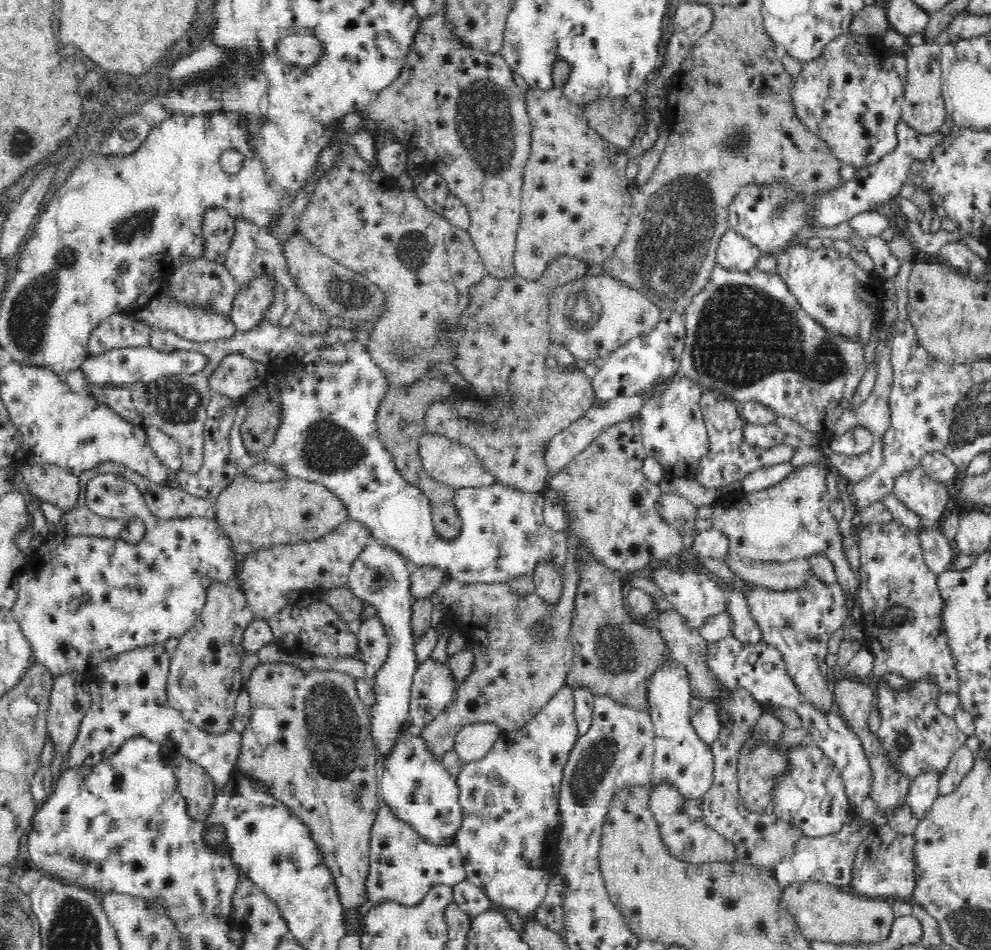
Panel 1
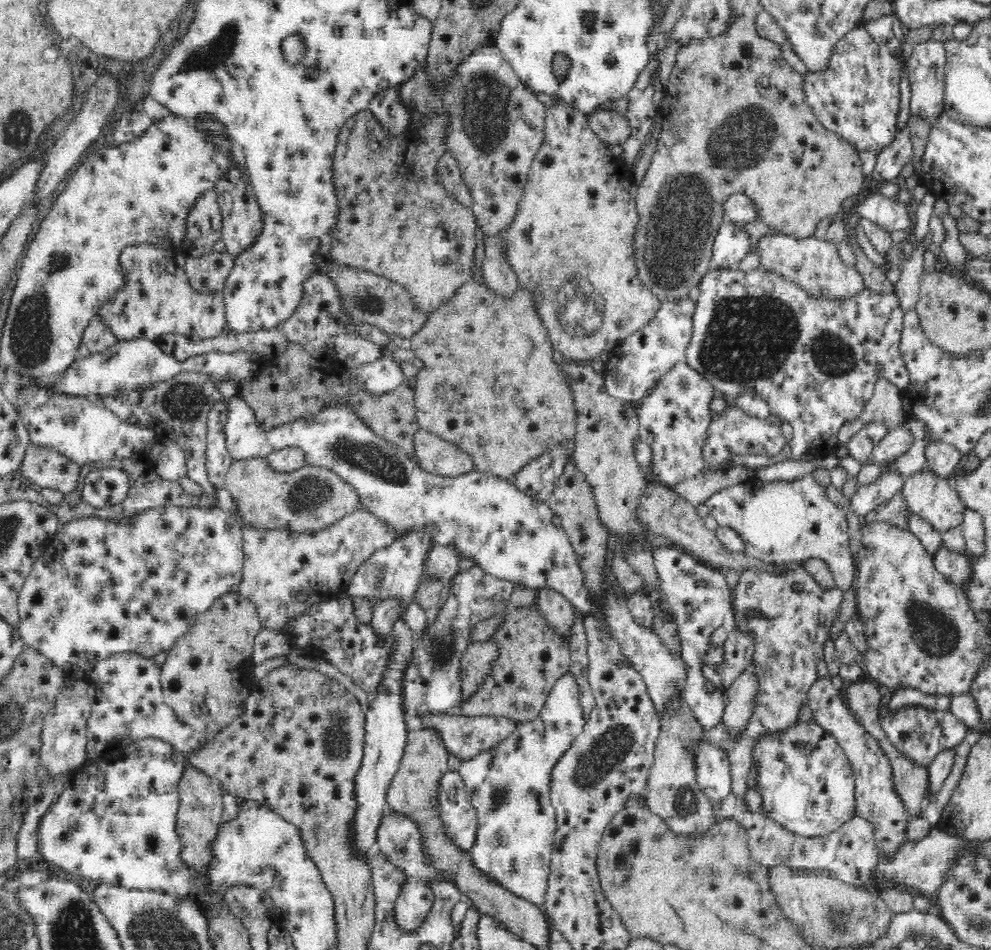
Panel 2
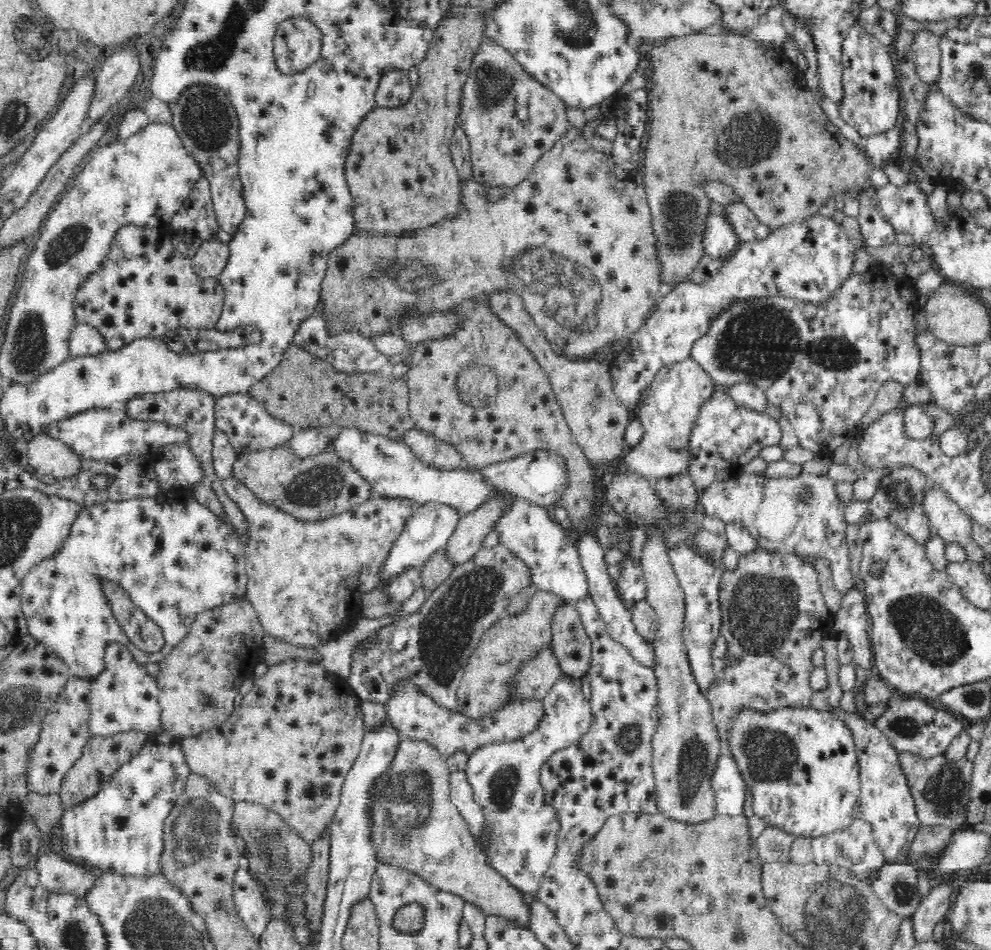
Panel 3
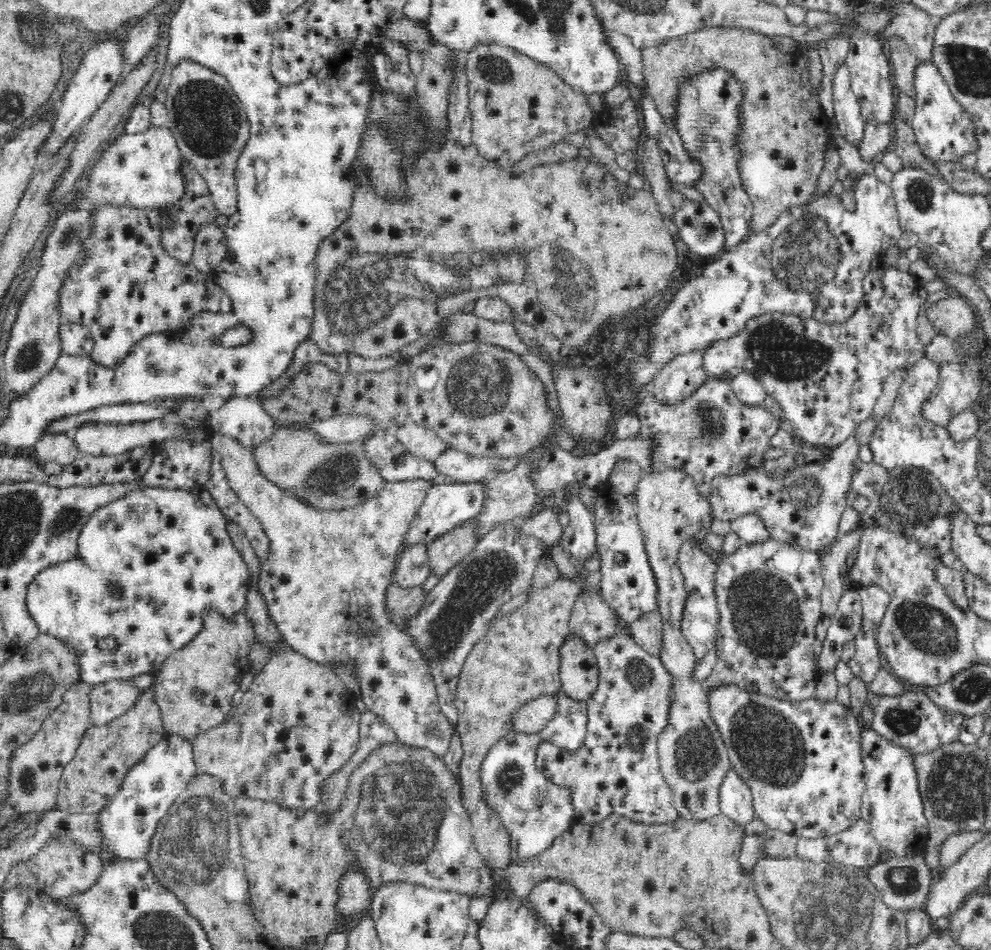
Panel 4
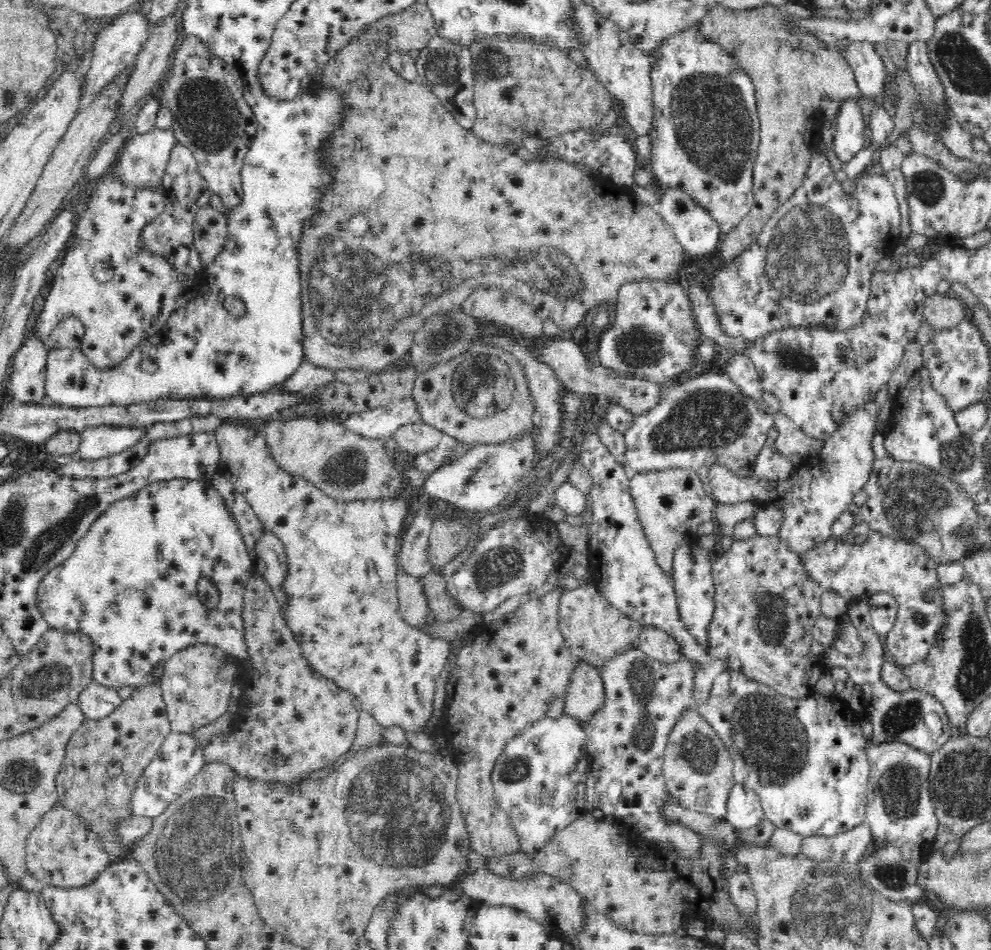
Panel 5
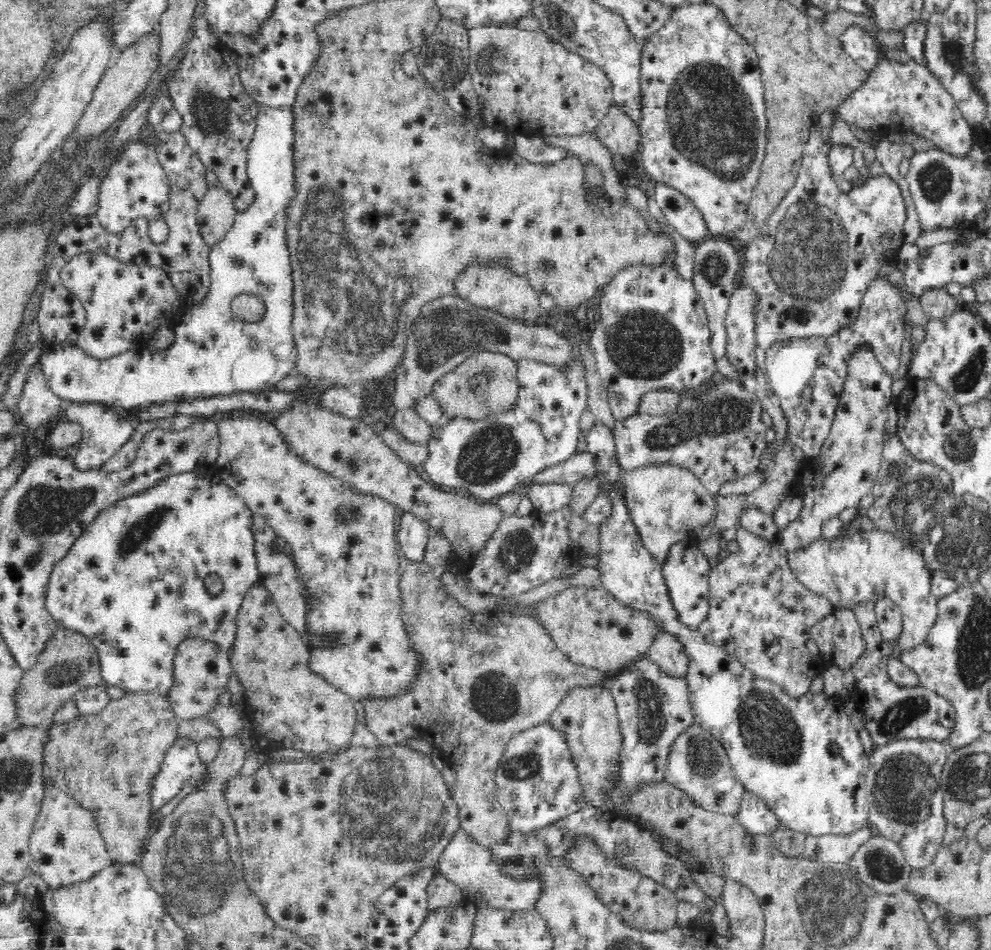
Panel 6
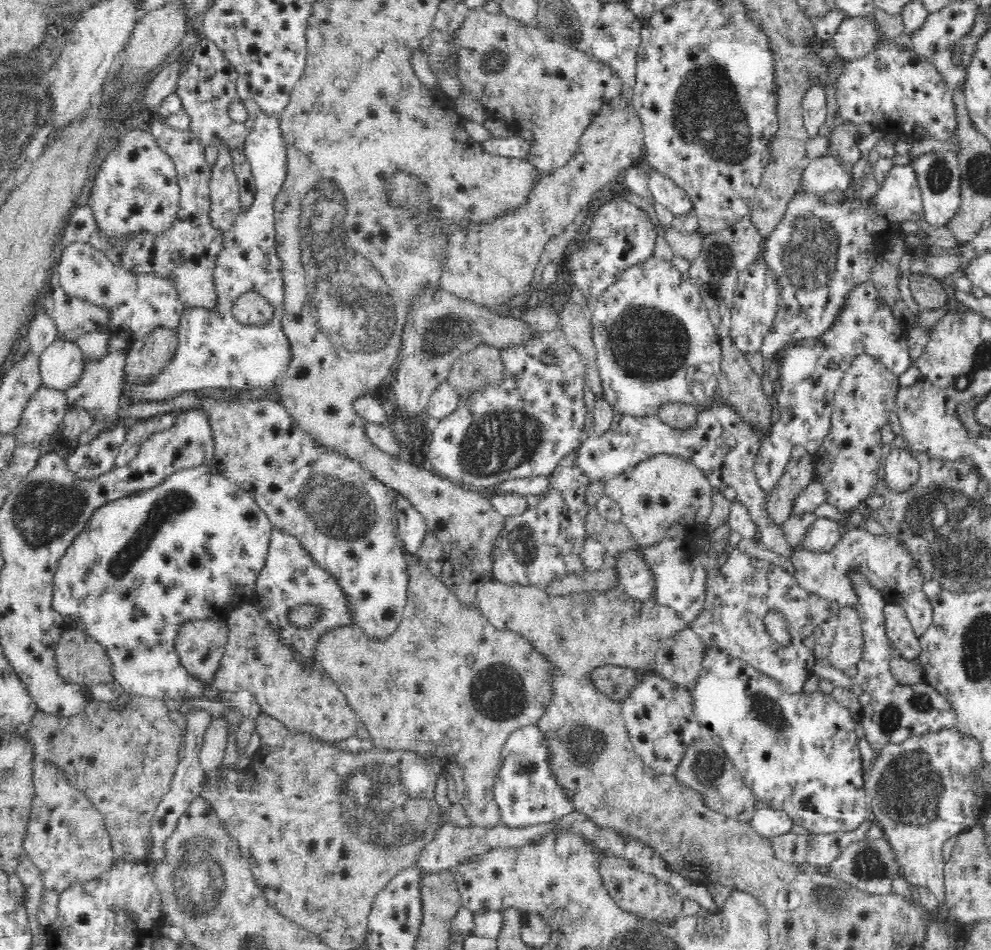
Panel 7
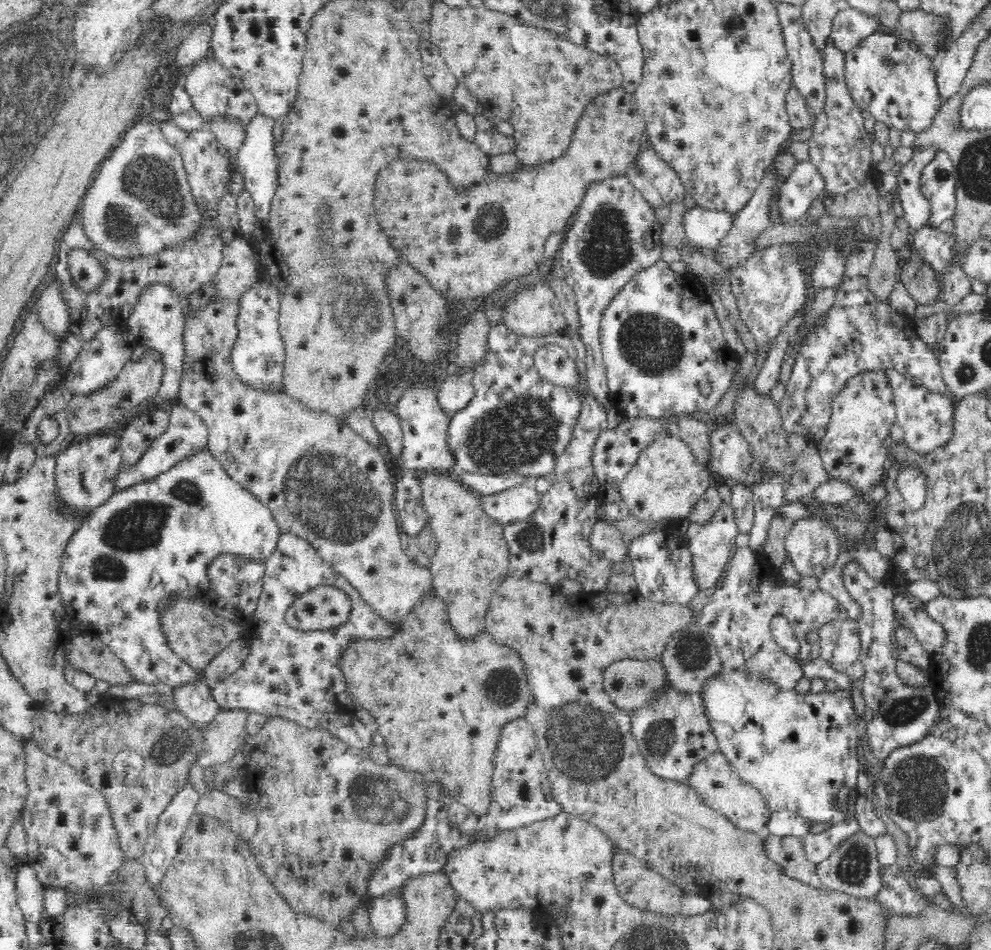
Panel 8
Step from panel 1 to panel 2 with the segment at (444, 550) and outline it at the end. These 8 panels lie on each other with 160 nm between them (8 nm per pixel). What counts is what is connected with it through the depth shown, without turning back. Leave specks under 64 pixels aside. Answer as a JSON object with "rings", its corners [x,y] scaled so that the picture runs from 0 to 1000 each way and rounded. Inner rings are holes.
{"rings":[[[386,373],[383,379],[373,383],[367,383],[363,387],[357,387],[356,396],[359,403],[369,407],[372,413],[379,416],[396,412],[409,399],[404,382]],[[240,414],[230,421],[223,421],[230,433],[227,459],[232,481],[235,484],[246,484],[255,481],[268,481],[274,475],[292,469],[302,469],[310,477],[310,488],[331,493],[345,501],[361,517],[364,534],[373,536],[385,547],[391,547],[407,562],[416,560],[428,551],[440,551],[442,561],[439,574],[460,572],[464,579],[464,587],[478,588],[478,594],[486,595],[492,603],[529,615],[542,621],[552,619],[564,623],[572,629],[584,644],[592,646],[599,641],[597,622],[591,615],[591,603],[585,595],[584,585],[577,576],[576,567],[566,554],[559,552],[561,542],[553,528],[541,526],[521,516],[513,504],[503,500],[476,495],[462,501],[448,501],[428,496],[424,488],[411,478],[408,472],[393,466],[370,451],[357,435],[349,428],[330,428],[319,439],[307,439],[297,445],[285,447],[276,452],[263,452],[259,447],[257,433]]]}

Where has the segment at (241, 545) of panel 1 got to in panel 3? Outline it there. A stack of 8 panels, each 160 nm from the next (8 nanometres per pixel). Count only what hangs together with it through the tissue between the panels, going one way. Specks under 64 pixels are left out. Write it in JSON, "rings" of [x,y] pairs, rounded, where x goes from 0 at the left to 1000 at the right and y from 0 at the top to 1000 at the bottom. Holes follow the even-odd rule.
{"rings":[[[291,465],[280,471],[249,476],[241,480],[234,499],[258,518],[262,525],[268,529],[276,529],[279,534],[287,536],[303,547],[329,547],[335,542],[343,541],[369,528],[376,521],[375,511],[371,508],[369,502],[363,500],[351,484],[344,484],[337,472],[331,472],[319,479],[303,481]]]}

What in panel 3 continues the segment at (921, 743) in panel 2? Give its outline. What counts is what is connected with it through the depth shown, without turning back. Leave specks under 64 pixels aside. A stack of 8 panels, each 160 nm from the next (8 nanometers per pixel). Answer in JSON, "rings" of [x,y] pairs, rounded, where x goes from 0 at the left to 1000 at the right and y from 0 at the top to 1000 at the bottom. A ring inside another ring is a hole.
{"rings":[[[924,732],[900,733],[889,752],[879,757],[907,793],[920,793],[934,798],[955,793],[957,785],[973,768],[973,762],[952,744]]]}

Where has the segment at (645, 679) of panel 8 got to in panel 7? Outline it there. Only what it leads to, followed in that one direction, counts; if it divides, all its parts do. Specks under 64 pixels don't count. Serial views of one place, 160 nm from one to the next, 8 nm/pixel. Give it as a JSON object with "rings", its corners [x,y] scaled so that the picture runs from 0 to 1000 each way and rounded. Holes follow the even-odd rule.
{"rings":[[[609,700],[596,709],[601,723],[624,740],[636,735],[647,712],[643,704],[626,700]]]}

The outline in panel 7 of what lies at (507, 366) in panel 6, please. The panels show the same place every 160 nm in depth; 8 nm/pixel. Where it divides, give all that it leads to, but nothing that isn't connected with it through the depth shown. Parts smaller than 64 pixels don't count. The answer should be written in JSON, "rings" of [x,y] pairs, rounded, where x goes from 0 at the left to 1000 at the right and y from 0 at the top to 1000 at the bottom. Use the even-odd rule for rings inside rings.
{"rings":[[[482,361],[457,381],[450,400],[462,407],[468,418],[489,404],[505,400],[506,394],[504,367],[492,361]]]}

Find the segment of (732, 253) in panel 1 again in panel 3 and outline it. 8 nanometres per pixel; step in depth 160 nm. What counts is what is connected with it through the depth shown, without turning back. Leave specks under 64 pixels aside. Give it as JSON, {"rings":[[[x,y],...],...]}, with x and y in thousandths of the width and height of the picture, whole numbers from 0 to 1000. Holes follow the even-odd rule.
{"rings":[[[716,222],[712,227],[709,238],[711,238],[707,244],[709,267],[714,267],[723,275],[735,269],[747,256],[739,237],[720,223]]]}

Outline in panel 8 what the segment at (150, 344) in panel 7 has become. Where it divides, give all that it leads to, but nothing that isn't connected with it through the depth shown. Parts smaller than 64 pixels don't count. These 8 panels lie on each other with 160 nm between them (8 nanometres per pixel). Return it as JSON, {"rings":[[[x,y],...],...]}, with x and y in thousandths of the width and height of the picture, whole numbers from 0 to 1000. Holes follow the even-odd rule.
{"rings":[[[138,361],[135,364],[133,376],[122,387],[115,400],[93,415],[75,416],[71,421],[67,429],[67,437],[70,441],[72,456],[81,461],[92,457],[102,457],[107,451],[112,451],[122,442],[130,440],[133,432],[137,432],[143,423],[150,420],[158,421],[163,391],[164,383],[161,374],[150,364]]]}

